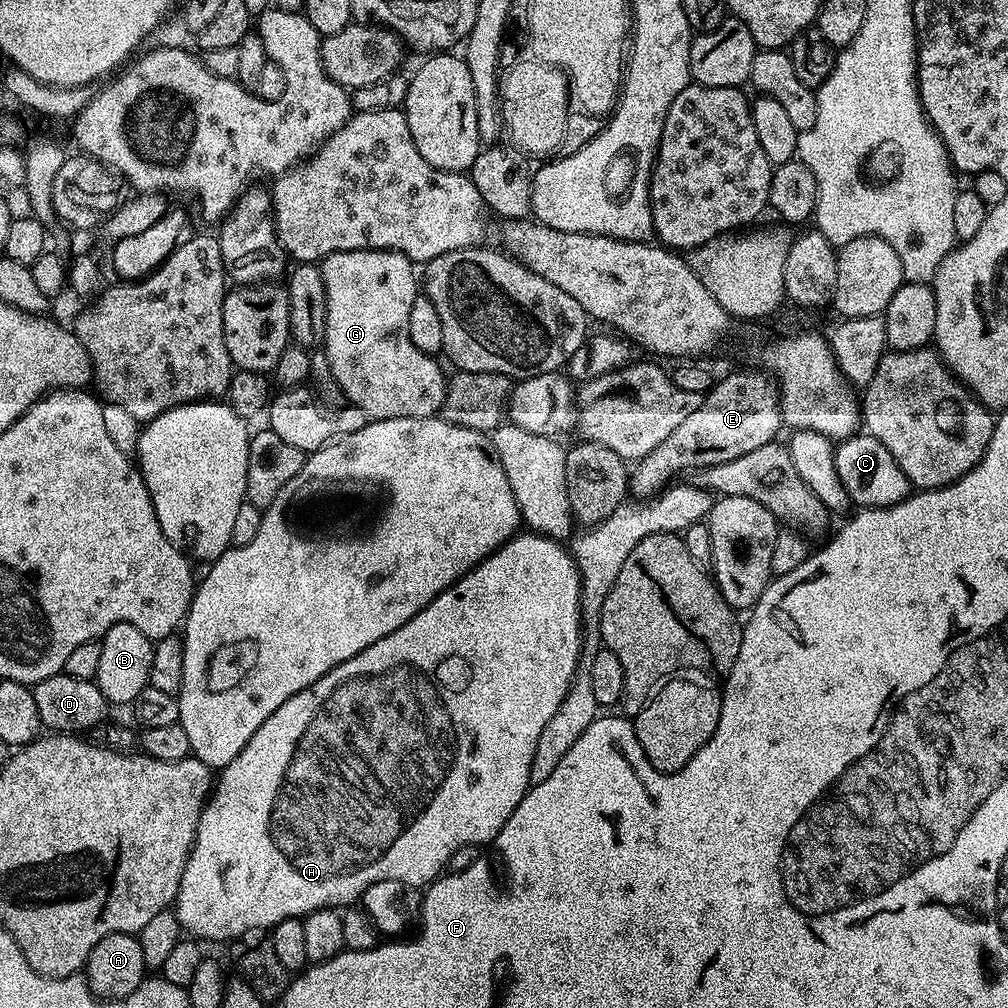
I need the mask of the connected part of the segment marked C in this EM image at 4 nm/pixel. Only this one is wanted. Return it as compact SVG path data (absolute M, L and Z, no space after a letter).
M857 434L836 444L836 469L838 478L846 486L848 497L853 505L865 508L889 508L902 502L913 491L912 483L894 462L890 450L882 446L878 438L867 434Z

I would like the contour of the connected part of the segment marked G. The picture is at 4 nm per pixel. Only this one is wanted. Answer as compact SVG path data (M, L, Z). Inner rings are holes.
M363 248L353 252L335 252L322 261L322 271L324 274L324 299L323 303L328 304L328 309L322 312L322 344L324 340L324 352L328 355L328 368L332 371L332 376L336 379L338 387L344 391L344 396L348 399L349 405L361 408L365 417L372 420L385 420L386 418L422 418L423 416L437 415L443 409L448 380L444 372L440 369L439 359L436 356L428 356L414 342L410 342L410 306L414 306L418 295L418 272L415 272L413 261L400 252L386 252L382 248Z

